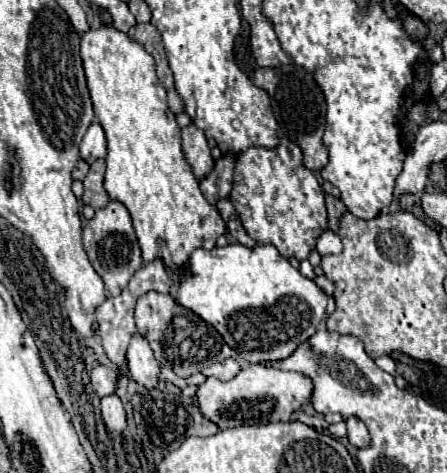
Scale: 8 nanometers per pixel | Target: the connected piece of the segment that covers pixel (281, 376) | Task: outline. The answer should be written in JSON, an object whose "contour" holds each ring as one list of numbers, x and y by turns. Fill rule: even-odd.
{"contour":[[246,365,230,381,208,377,206,383,200,385,196,397,200,403,200,411,218,427,228,429,228,427,258,425,258,423,268,423,268,421,272,423,290,421,290,415,294,411,310,403,312,389,314,389,312,379,308,375,272,369,266,365],[268,411,270,411,270,419,268,419]]}

